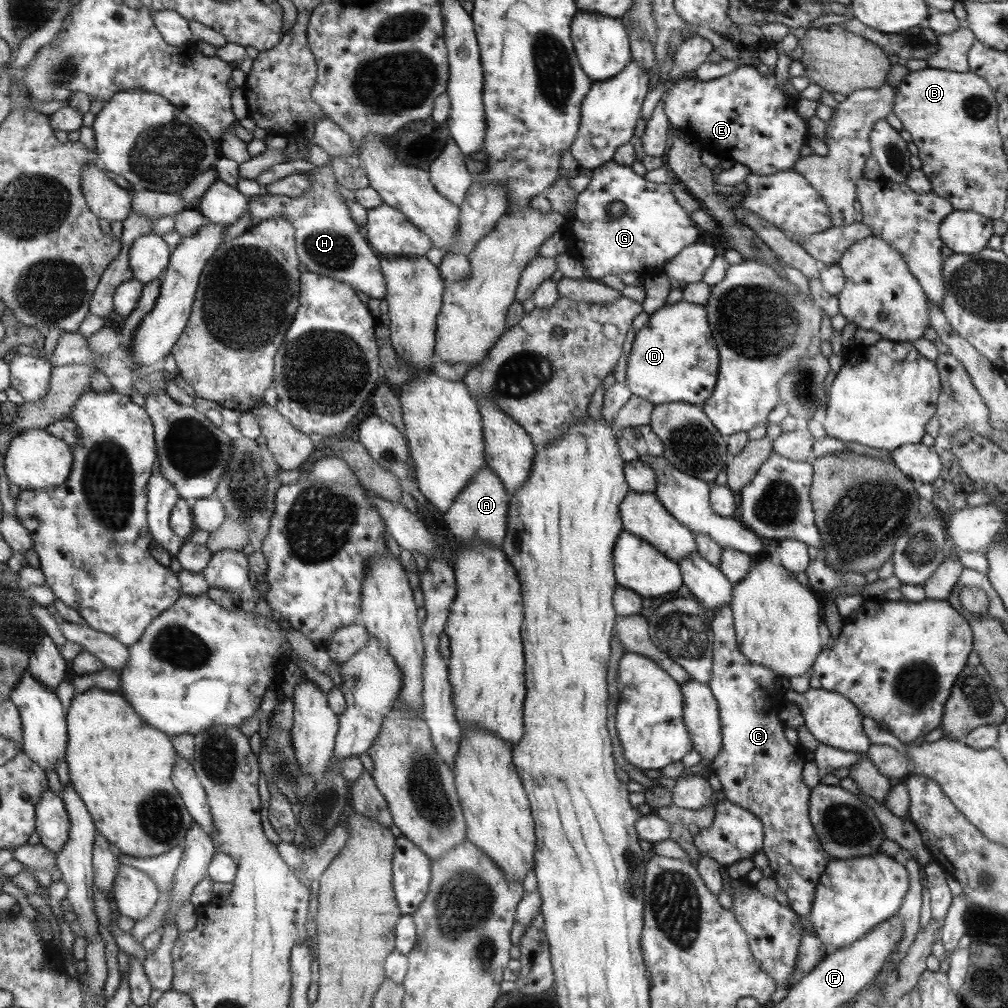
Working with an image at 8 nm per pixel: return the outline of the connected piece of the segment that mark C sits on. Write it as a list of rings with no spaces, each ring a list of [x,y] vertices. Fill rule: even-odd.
[[[723,605],[713,611],[713,619],[709,623],[712,632],[712,667],[709,688],[716,699],[720,710],[721,751],[710,762],[709,772],[719,779],[721,791],[726,801],[748,809],[764,824],[764,847],[762,853],[767,857],[772,878],[787,898],[787,905],[799,916],[809,915],[813,899],[816,898],[816,886],[831,856],[819,844],[812,822],[809,820],[808,808],[811,799],[811,788],[801,782],[803,768],[803,752],[793,748],[783,736],[782,722],[776,718],[777,712],[785,700],[779,689],[775,687],[777,673],[761,665],[750,664],[740,652],[736,640],[735,625],[732,623],[732,608]]]

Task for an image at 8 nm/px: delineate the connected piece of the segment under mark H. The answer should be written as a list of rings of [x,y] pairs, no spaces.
[[[330,162],[325,166],[320,166],[309,172],[301,172],[306,174],[306,178],[310,183],[309,192],[305,192],[303,196],[281,197],[281,196],[261,196],[257,200],[253,197],[249,200],[249,216],[250,218],[259,218],[259,220],[271,219],[273,217],[283,217],[289,223],[293,224],[296,232],[296,251],[300,257],[301,264],[307,268],[307,271],[317,273],[319,276],[332,277],[335,280],[344,281],[345,284],[352,284],[353,288],[363,292],[369,298],[383,299],[387,292],[387,282],[384,280],[384,273],[379,270],[379,262],[377,256],[373,254],[373,250],[367,246],[367,240],[361,238],[357,226],[353,224],[353,220],[349,218],[349,212],[345,208],[345,204],[339,198],[339,191],[336,189],[337,182],[334,180]]]

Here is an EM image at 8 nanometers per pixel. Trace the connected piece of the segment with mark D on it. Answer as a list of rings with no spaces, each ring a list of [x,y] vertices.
[[[685,300],[658,308],[649,315],[648,322],[634,332],[630,355],[626,359],[625,382],[633,396],[639,396],[651,404],[687,403],[702,406],[713,392],[717,382],[716,342],[708,326],[705,306]]]

